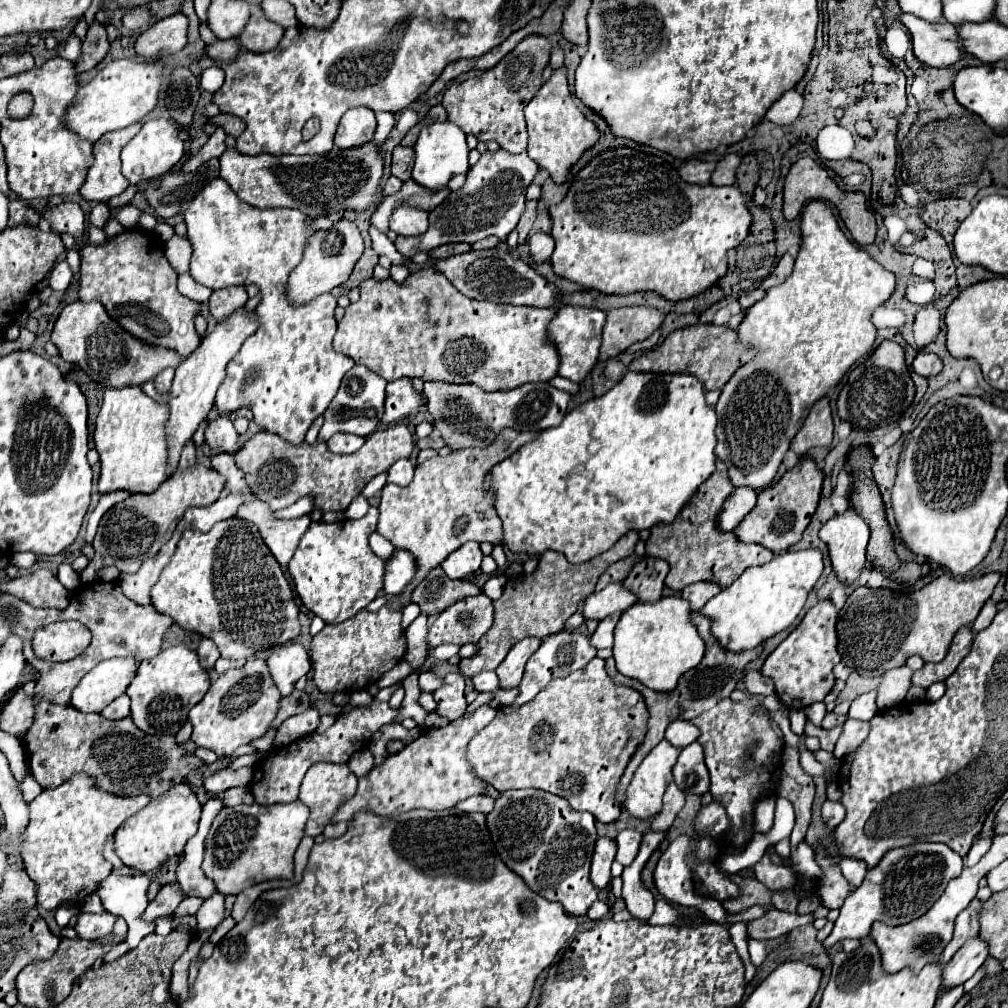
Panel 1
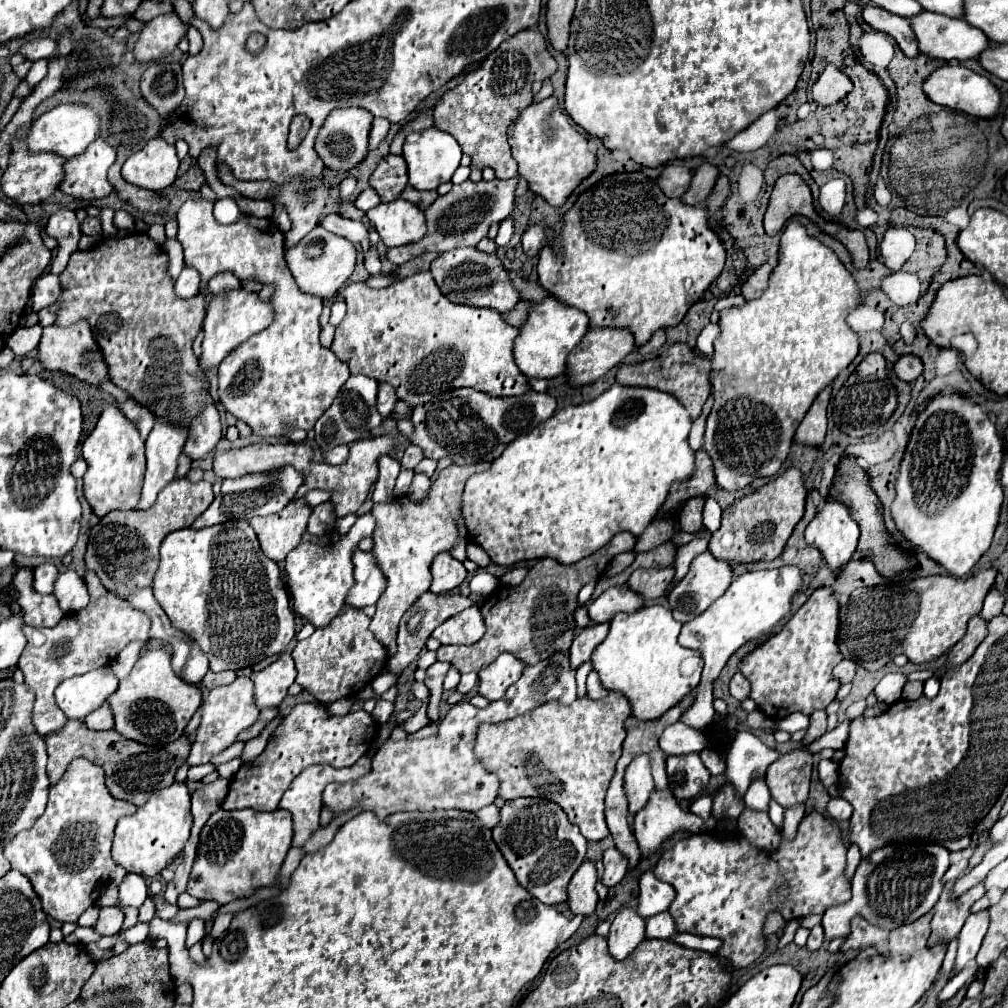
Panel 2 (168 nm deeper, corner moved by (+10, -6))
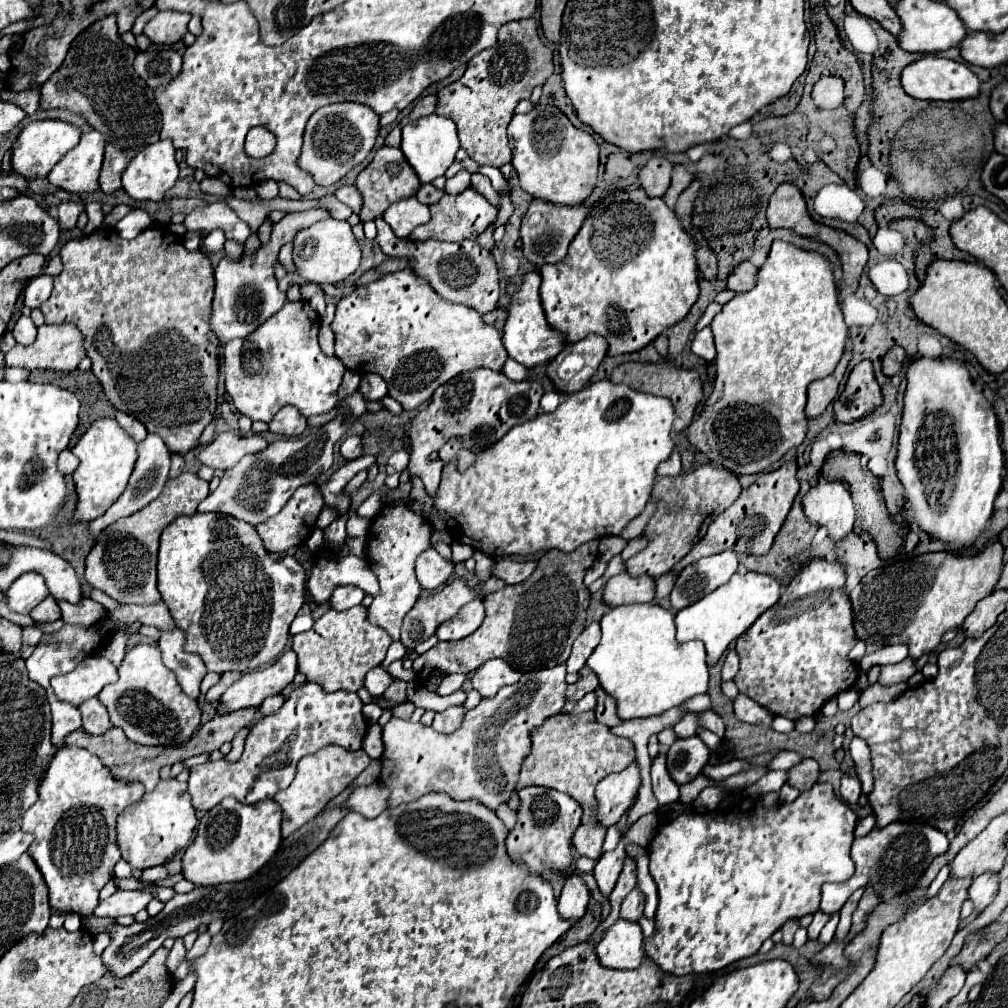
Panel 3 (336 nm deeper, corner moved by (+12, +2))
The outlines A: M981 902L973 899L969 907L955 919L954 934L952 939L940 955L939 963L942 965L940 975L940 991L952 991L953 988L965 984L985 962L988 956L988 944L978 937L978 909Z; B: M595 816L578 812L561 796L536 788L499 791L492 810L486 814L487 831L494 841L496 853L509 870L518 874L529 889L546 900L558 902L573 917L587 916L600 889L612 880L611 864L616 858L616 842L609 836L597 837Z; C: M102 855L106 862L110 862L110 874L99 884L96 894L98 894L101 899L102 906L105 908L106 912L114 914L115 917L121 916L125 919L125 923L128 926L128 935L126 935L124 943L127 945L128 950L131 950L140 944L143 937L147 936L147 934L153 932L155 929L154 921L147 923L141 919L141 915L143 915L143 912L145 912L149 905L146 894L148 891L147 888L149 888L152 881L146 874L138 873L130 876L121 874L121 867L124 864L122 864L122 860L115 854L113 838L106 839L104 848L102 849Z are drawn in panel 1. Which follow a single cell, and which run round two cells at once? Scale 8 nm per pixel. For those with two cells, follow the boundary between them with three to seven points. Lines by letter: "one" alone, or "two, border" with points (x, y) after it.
A: two, border (978, 937), (966, 942), (942, 965)
B: two, border (598, 838), (595, 841), (589, 865), (589, 879), (599, 889)
C: one

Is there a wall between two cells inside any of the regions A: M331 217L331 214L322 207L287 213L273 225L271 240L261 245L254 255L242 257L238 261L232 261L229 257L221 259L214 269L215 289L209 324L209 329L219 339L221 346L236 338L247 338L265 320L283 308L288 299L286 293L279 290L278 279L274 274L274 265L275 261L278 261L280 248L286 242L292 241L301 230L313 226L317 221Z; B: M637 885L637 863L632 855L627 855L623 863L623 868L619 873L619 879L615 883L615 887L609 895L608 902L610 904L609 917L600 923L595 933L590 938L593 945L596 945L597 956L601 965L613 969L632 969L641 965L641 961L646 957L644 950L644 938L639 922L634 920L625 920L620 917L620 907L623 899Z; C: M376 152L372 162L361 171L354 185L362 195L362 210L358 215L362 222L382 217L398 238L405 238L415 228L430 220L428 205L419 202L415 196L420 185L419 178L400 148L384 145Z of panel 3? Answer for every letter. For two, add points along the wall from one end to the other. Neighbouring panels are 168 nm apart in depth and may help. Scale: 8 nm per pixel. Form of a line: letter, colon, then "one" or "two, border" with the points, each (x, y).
A: one
B: two, border (619, 916), (605, 931), (595, 944)
C: two, border (414, 196), (405, 197), (393, 202), (384, 210), (382, 217)

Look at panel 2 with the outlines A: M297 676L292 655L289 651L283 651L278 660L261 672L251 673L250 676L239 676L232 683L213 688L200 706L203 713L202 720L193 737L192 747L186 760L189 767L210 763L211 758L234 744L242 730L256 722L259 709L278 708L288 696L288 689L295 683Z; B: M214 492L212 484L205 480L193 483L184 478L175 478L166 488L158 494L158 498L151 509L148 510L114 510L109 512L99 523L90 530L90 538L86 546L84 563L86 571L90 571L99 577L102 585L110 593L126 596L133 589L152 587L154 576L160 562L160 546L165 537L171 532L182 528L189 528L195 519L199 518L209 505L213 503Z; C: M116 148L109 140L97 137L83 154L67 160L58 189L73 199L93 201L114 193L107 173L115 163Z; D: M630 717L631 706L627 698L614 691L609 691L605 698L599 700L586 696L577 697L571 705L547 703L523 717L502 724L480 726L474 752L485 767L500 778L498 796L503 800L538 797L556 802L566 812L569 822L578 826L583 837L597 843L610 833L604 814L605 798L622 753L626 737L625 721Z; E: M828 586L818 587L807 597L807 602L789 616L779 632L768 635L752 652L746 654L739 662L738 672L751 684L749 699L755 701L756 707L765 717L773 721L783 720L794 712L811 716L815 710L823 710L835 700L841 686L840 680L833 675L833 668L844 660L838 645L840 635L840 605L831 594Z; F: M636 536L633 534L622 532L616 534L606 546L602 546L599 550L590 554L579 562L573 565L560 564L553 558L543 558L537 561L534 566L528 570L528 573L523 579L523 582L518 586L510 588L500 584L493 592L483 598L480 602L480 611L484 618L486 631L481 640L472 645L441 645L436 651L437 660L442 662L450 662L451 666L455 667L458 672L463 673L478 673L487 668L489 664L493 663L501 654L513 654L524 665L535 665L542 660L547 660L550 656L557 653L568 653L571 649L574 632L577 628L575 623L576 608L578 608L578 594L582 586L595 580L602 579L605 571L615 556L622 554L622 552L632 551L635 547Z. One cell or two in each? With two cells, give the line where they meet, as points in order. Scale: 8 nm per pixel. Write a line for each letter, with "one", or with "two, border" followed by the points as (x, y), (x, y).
A: two, border (249, 676), (253, 685), (253, 703), (260, 708)
B: one
C: one
D: one
E: one
F: one

